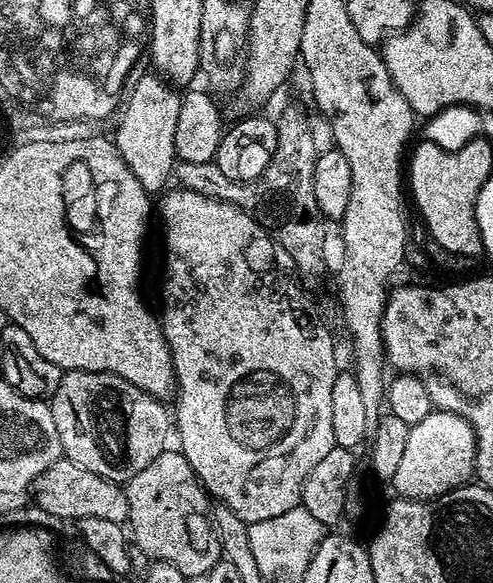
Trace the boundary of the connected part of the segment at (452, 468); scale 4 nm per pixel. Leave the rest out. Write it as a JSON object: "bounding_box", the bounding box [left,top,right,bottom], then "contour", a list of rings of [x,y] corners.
{"bounding_box":[391,411,477,501],"contour":[[[434,411],[423,419],[423,423],[412,426],[407,435],[407,447],[403,451],[403,460],[399,462],[399,471],[395,471],[391,485],[397,488],[397,497],[405,497],[408,501],[433,501],[440,499],[454,489],[461,488],[474,476],[477,463],[477,435],[472,424],[453,413]]]}

